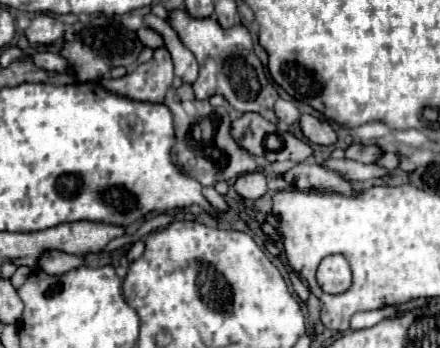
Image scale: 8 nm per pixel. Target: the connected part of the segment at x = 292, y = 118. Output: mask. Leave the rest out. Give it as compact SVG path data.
M277 99L277 103L275 103L275 113L277 113L279 121L281 121L283 125L287 125L287 127L301 117L299 107L297 107L295 103L291 103L291 101L285 101L285 99Z

